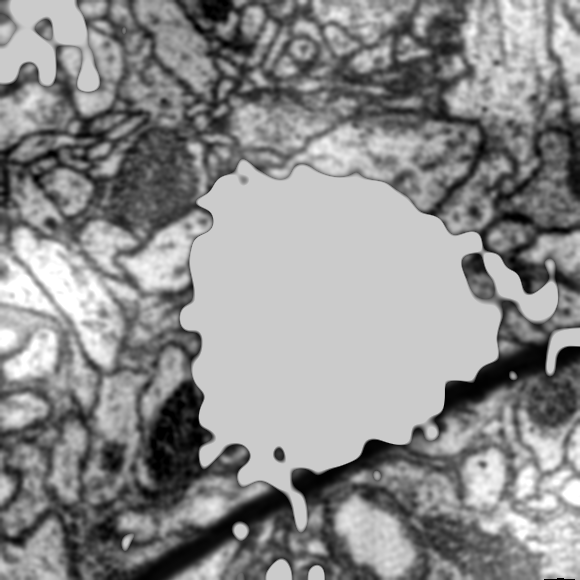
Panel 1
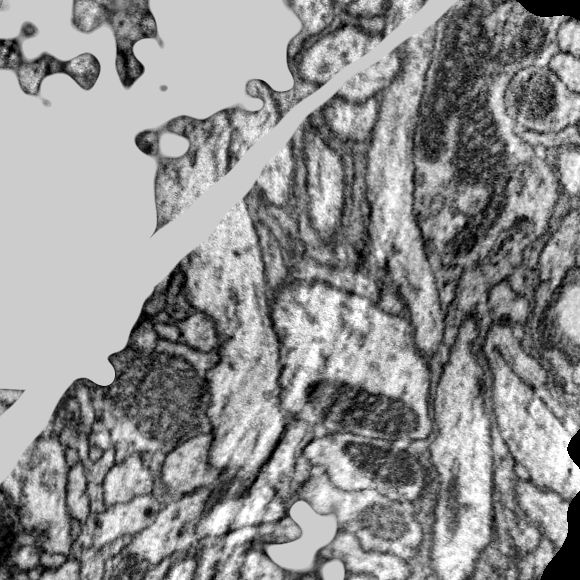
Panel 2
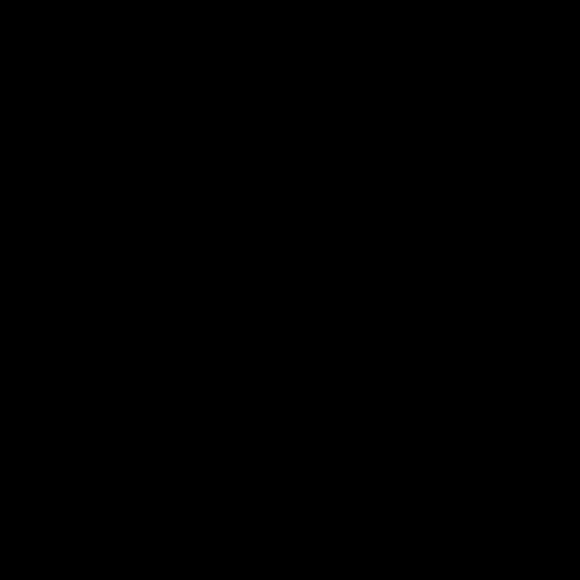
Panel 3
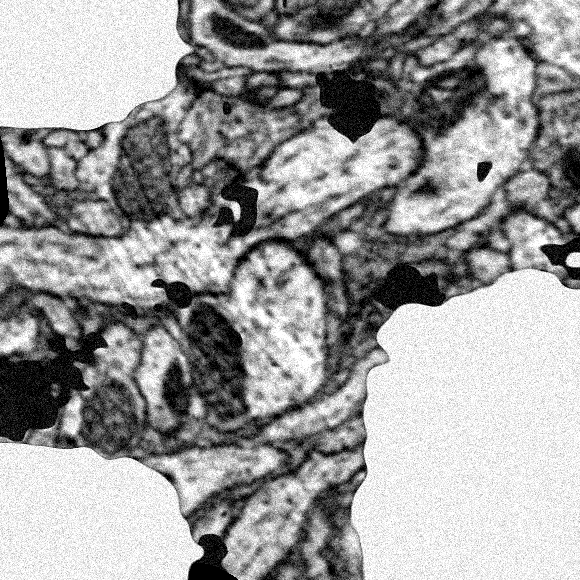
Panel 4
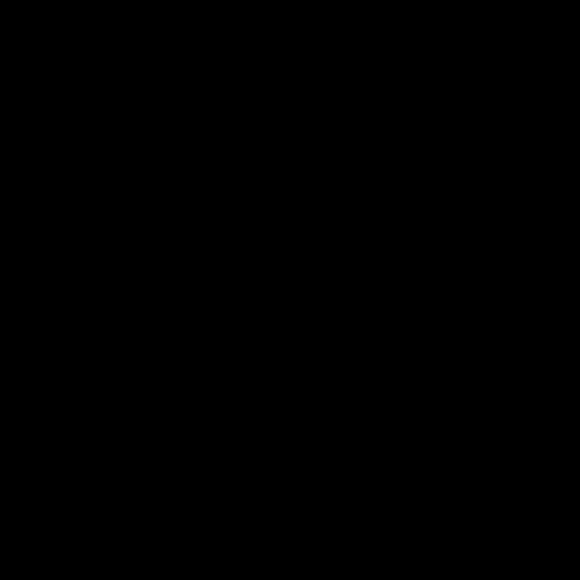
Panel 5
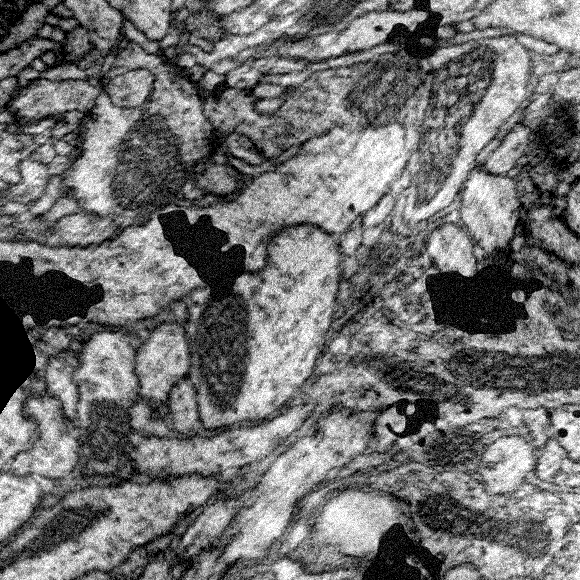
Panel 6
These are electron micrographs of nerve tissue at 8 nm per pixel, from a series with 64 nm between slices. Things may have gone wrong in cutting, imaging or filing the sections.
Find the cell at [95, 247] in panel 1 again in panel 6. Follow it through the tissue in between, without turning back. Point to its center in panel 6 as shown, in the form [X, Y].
[78, 229]

